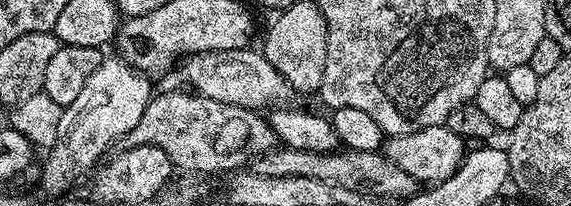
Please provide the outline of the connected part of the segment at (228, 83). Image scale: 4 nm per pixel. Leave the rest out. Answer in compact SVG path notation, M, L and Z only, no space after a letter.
M243 48L240 50L217 50L216 52L200 52L191 54L181 63L180 71L186 77L185 85L195 94L202 94L212 100L220 100L220 104L236 104L240 108L249 110L265 111L267 108L277 107L286 97L292 94L289 84L268 64L268 60L257 49Z

